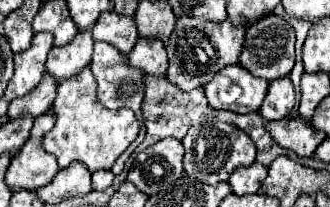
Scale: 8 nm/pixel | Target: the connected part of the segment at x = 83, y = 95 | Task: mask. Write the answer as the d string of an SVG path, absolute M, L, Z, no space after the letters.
M89 67L57 85L57 99L51 111L55 115L55 127L43 137L43 147L57 157L61 169L69 167L73 161L85 163L91 173L111 169L115 159L139 133L139 121L131 109L121 107L117 111L109 111L97 101L95 79Z

